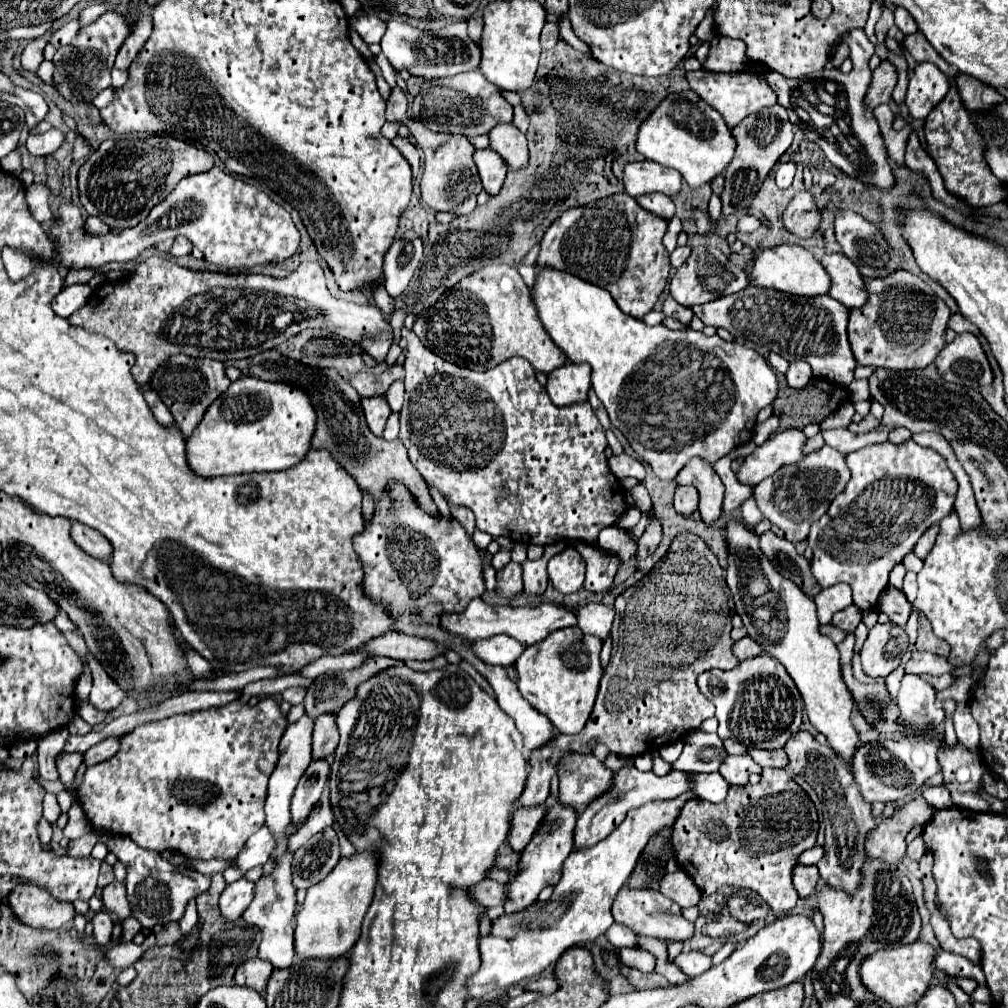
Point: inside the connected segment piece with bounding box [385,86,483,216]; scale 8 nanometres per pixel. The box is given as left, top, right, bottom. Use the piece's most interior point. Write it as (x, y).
(450, 181)

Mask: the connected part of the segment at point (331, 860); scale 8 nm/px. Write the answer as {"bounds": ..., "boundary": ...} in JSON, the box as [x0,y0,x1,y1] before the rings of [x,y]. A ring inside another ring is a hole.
{"bounds":[293,826,339,888],"boundary":[[[329,826],[307,840],[293,858],[293,884],[295,888],[311,888],[327,878],[339,862],[339,838]]]}

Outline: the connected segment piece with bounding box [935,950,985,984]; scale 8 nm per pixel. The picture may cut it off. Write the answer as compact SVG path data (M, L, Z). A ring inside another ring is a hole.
M937 950L935 968L945 972L951 978L975 978L977 982L985 984L985 976L983 976L979 966L971 964L963 956L957 956L957 954L951 954L951 952L945 952L945 950Z

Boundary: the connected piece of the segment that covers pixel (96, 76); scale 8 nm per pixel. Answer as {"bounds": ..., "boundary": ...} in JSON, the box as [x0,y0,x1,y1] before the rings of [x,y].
{"bounds":[53,10,129,102],"boundary":[[[109,10],[101,18],[97,18],[91,26],[83,28],[69,46],[59,48],[53,58],[59,94],[73,102],[91,102],[97,92],[109,88],[115,54],[127,34],[129,34],[127,16],[119,10]]]}

